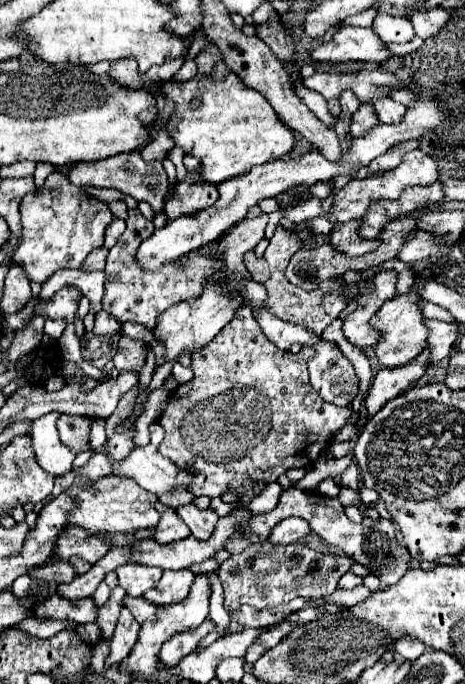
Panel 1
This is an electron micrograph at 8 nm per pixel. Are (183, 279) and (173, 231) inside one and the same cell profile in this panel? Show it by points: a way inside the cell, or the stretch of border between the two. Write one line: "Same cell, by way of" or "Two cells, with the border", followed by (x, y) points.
Two cells, with the border (180, 262), (180, 259), (183, 255), (192, 253), (192, 250), (197, 250)

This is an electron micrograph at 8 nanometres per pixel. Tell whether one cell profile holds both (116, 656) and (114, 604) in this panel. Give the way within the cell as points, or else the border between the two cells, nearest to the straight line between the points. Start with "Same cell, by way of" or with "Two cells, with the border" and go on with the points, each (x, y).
Two cells, with the border (110, 641), (112, 639), (116, 624), (118, 623), (118, 618), (120, 617), (123, 606)

